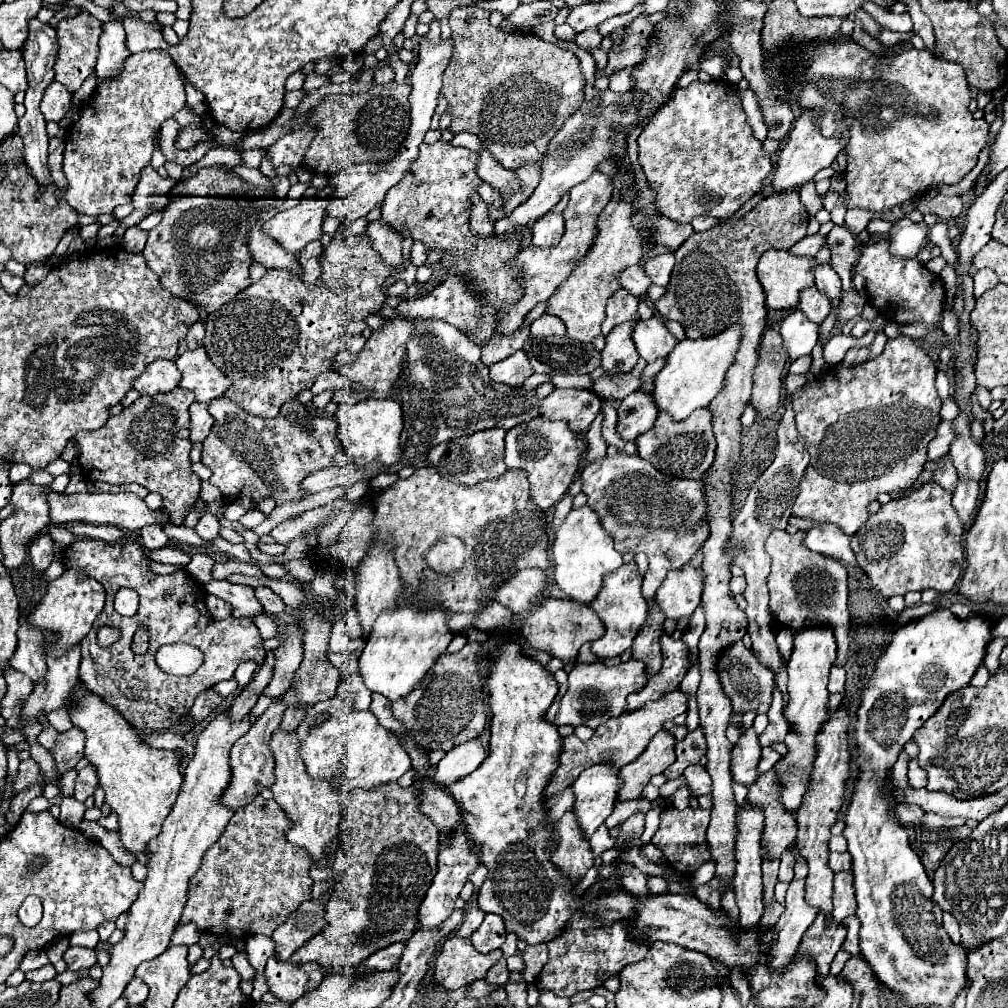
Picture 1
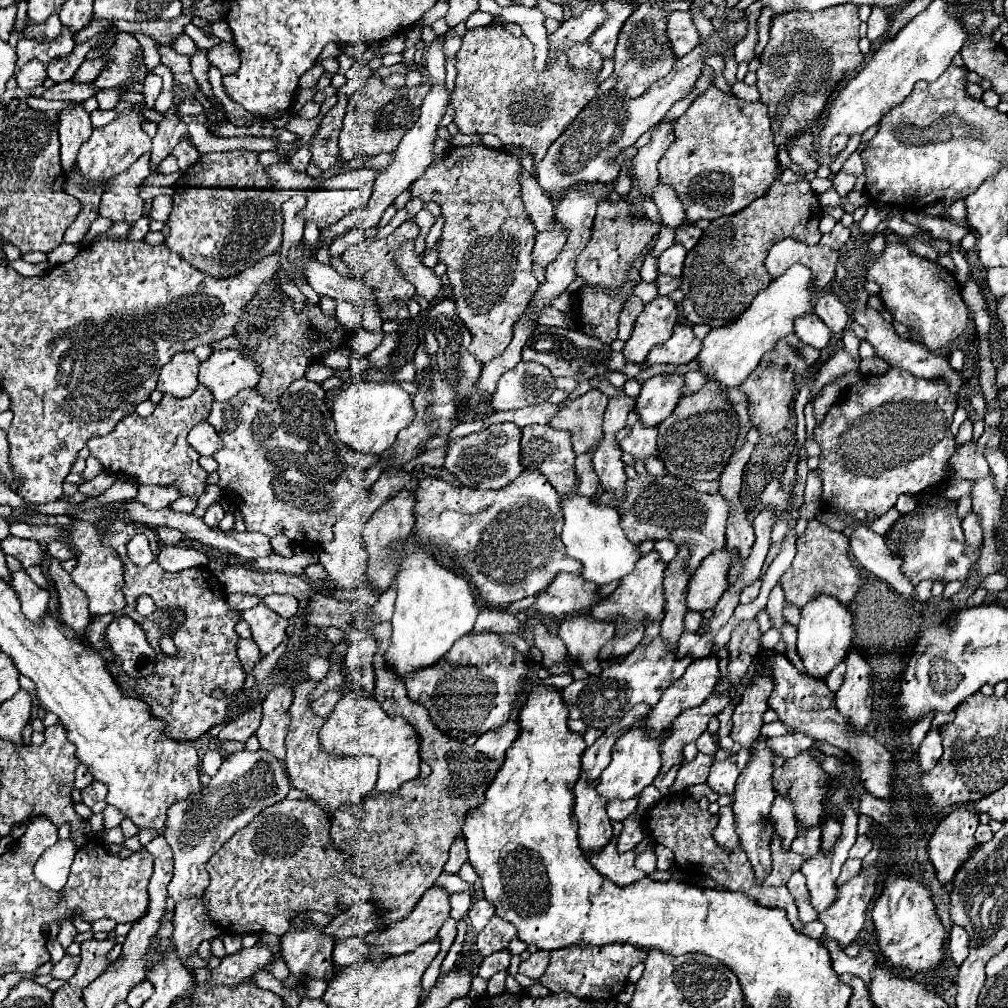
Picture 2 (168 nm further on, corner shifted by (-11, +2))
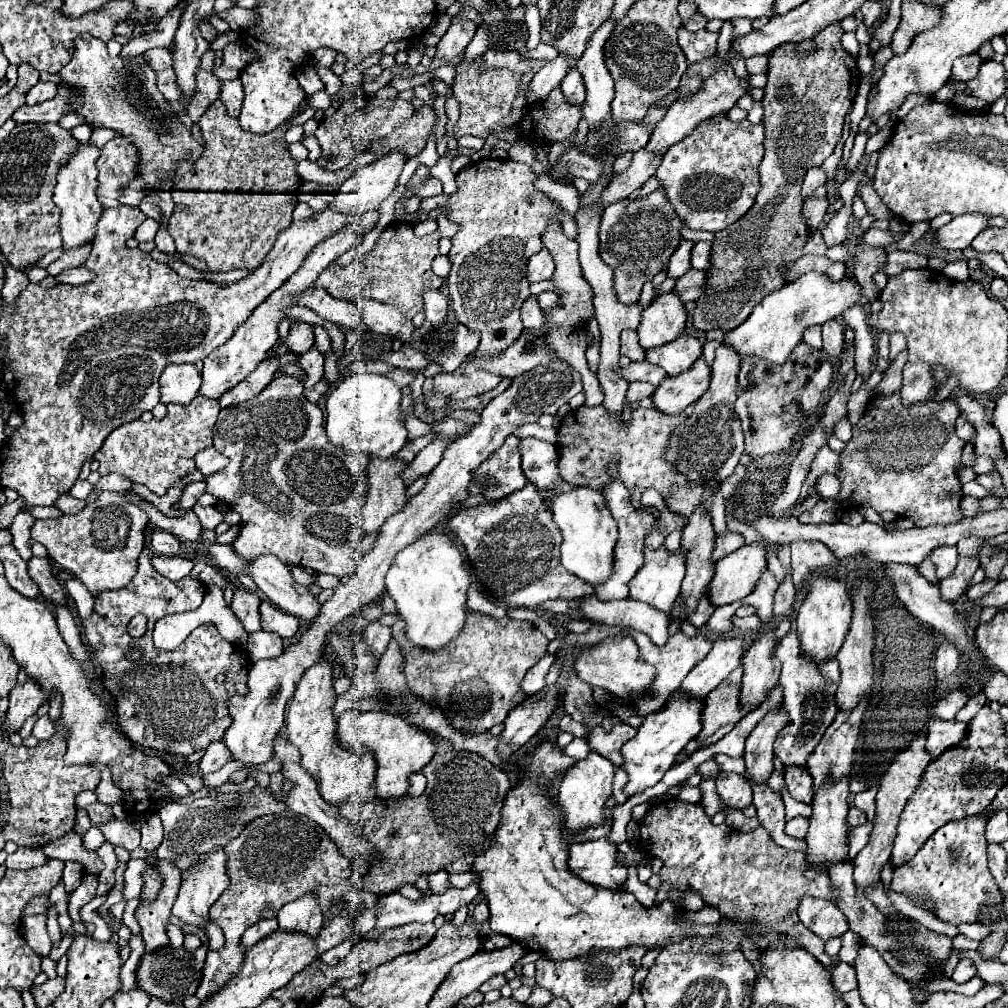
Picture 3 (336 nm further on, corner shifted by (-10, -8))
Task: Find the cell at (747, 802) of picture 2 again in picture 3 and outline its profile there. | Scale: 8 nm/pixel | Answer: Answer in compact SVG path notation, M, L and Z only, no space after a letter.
M780 709L778 713L768 713L748 735L744 761L746 761L746 779L752 785L768 783L774 771L772 745L780 727L784 727L784 723L786 723L786 715L784 715L784 709Z

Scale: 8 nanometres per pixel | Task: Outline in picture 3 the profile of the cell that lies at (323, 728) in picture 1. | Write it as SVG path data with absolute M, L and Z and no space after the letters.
M348 711L338 719L336 739L342 749L356 749L358 745L366 745L372 749L378 773L376 773L376 795L380 799L402 797L410 789L408 775L420 771L434 755L434 743L428 733L416 729L406 719L400 719L388 711Z

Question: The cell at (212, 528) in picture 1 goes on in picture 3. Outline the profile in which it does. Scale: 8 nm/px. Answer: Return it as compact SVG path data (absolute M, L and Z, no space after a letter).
M194 505L194 513L198 515L202 529L216 529L218 523L222 523L222 513L216 507L200 507Z

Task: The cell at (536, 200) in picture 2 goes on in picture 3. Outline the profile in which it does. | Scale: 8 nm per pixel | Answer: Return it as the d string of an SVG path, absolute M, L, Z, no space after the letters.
M548 223L544 237L542 237L544 247L552 253L552 259L556 263L556 271L552 281L558 285L558 289L562 291L560 299L564 307L556 307L550 315L546 315L544 321L544 331L538 331L536 335L546 335L550 331L550 327L554 325L574 325L578 319L588 321L594 315L594 307L592 307L592 287L588 287L588 283L584 283L584 277L580 275L580 263L578 263L578 243L570 237L566 237L562 233L562 225L560 223Z

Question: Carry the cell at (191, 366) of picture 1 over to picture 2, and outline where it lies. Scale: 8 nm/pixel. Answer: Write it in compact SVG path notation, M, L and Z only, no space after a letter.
M215 351L199 367L199 383L209 387L217 401L227 401L241 389L259 383L261 369L253 359L243 357L239 351Z

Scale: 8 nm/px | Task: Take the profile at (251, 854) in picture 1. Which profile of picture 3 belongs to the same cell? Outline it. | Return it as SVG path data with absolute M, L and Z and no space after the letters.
M282 811L276 815L258 817L244 827L244 833L224 847L224 853L228 857L226 869L230 887L212 905L210 919L224 931L226 945L222 951L208 951L202 969L202 981L196 991L198 999L216 991L216 987L220 987L220 983L224 983L224 979L228 979L228 975L240 967L244 959L240 937L244 931L262 919L276 919L282 905L312 893L320 901L324 915L338 911L340 903L342 909L348 909L354 915L366 911L362 891L356 889L350 881L354 873L348 865L348 859L340 855L338 847L324 833L324 829L318 827L318 823L306 819L306 815Z

